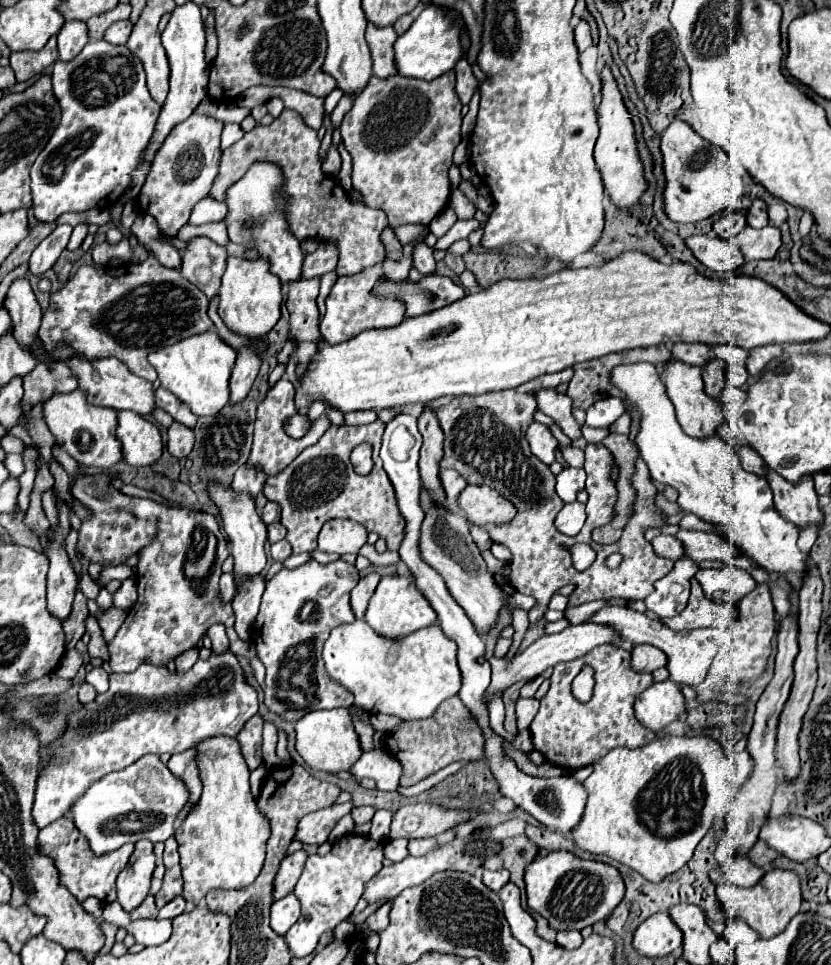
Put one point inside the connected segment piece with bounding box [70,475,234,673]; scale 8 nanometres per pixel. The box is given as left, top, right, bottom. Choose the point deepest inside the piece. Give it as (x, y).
(178, 599)

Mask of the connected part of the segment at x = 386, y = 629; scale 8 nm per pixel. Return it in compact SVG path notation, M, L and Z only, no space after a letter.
M386 575L378 583L378 587L368 603L364 621L382 637L402 639L404 635L410 635L416 629L436 623L436 611L432 611L428 599L418 591L412 575Z

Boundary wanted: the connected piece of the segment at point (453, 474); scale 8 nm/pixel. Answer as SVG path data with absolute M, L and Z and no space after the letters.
M440 469L440 479L444 483L444 491L446 491L446 499L450 507L456 507L456 499L458 495L464 491L464 487L468 485L464 477L458 475L458 471L454 469Z

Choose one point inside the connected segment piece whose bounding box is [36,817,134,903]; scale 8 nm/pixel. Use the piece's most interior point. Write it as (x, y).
(83, 875)

